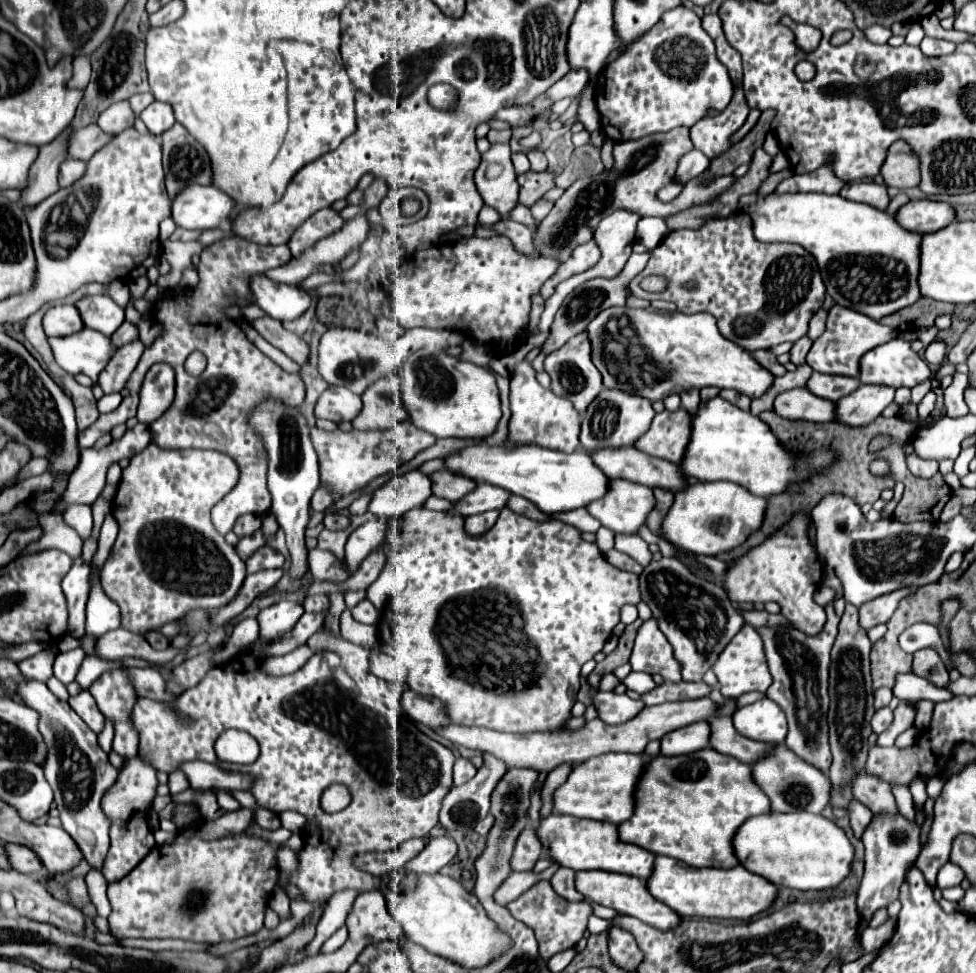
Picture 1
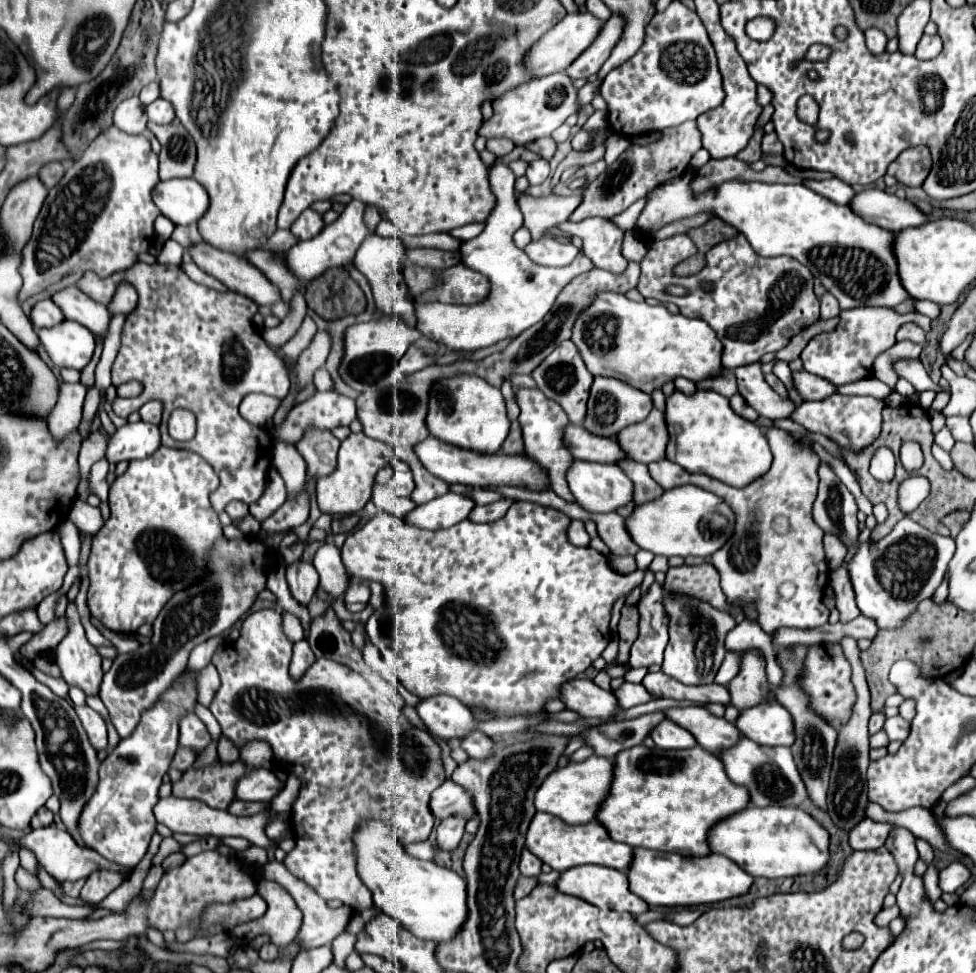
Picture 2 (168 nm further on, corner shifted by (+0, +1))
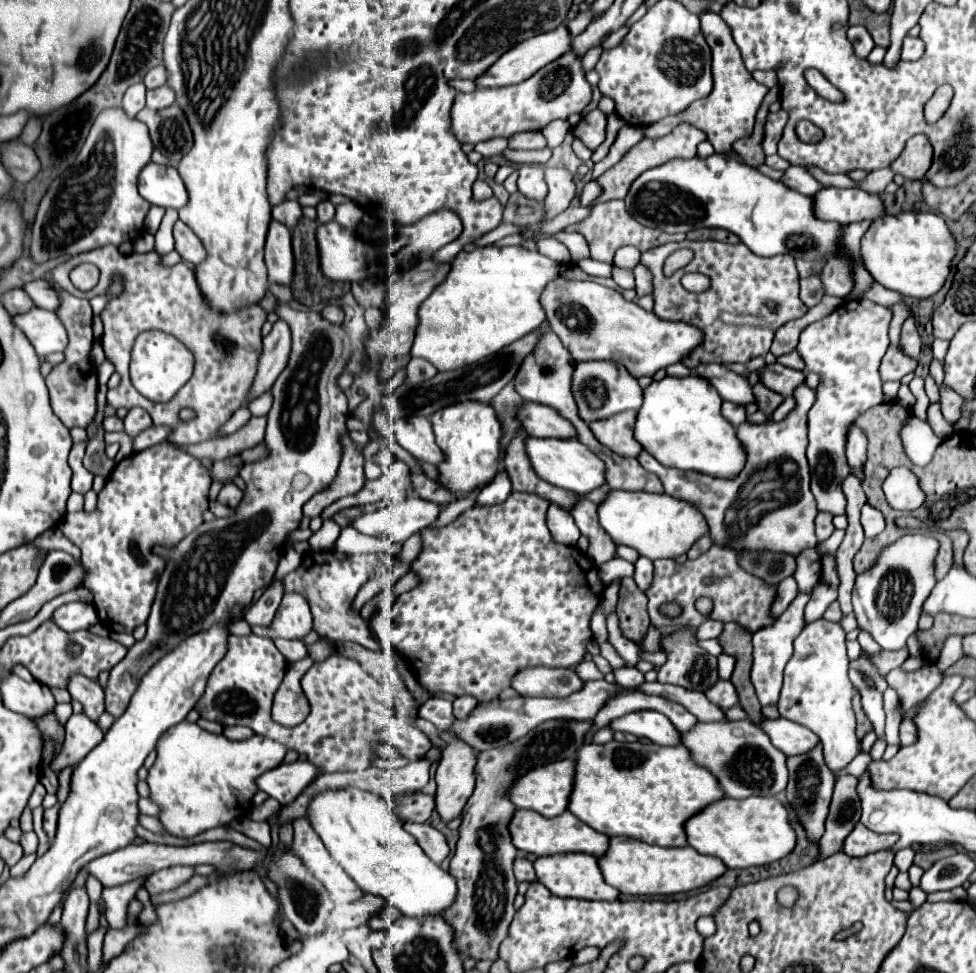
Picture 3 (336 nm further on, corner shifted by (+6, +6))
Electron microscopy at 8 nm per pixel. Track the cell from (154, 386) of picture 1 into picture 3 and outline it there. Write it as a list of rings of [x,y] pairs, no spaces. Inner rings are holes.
[[[134,408],[124,418],[124,424],[126,424],[126,434],[132,438],[132,436],[138,436],[140,432],[144,432],[146,428],[150,428],[152,426],[152,420],[150,420],[150,416],[148,416],[146,410]]]

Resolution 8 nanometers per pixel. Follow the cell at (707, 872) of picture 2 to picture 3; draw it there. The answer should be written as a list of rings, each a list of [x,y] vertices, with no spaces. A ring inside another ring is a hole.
[[[614,836],[608,842],[608,850],[604,856],[598,858],[598,866],[602,870],[604,880],[614,886],[620,894],[630,896],[646,896],[646,894],[680,894],[690,892],[696,888],[706,886],[714,878],[722,876],[726,872],[726,866],[718,858],[708,858],[704,854],[698,854],[690,846],[682,848],[662,848],[644,844],[634,838],[620,838]]]

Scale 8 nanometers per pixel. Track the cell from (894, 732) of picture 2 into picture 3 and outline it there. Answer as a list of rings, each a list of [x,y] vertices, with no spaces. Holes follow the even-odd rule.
[[[902,720],[900,724],[900,744],[902,746],[908,746],[908,744],[914,744],[918,738],[918,732],[916,732],[916,726],[912,720]]]

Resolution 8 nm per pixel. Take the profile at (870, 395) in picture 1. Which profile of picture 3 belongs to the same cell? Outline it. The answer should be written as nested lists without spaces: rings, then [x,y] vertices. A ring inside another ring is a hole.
[[[856,426],[850,430],[850,440],[848,440],[848,446],[846,446],[846,456],[848,456],[850,468],[862,470],[862,466],[866,462],[866,436]]]

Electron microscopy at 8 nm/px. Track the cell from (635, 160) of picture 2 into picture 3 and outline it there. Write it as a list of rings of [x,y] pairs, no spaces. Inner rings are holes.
[[[680,124],[680,126],[674,128],[674,132],[662,136],[662,138],[656,138],[656,140],[650,140],[650,138],[640,140],[614,168],[610,168],[604,176],[598,178],[598,182],[600,182],[600,186],[604,188],[604,192],[602,192],[602,196],[600,196],[594,204],[598,204],[598,202],[608,202],[608,200],[614,200],[614,198],[624,198],[626,192],[628,192],[628,188],[630,188],[630,184],[632,184],[644,170],[648,170],[648,168],[654,168],[654,166],[658,166],[658,164],[664,164],[666,160],[672,160],[674,156],[684,156],[684,158],[696,156],[696,146],[698,146],[702,140],[706,140],[706,134],[704,134],[702,130],[690,126],[690,124]]]

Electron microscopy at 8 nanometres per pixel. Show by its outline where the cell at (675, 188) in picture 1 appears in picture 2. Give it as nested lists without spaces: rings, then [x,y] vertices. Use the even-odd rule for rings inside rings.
[[[643,197],[632,204],[626,211],[613,217],[611,221],[616,223],[624,232],[632,230],[636,221],[646,205],[646,197]]]

